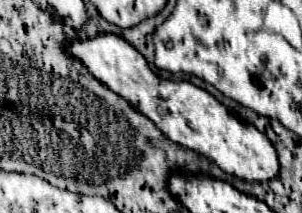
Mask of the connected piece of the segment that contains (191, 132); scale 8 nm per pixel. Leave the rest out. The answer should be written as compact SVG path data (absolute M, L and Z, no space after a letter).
M99 34L91 40L73 40L65 44L65 54L81 60L91 76L109 90L125 98L139 114L147 116L171 142L189 148L213 160L223 172L249 182L265 182L279 170L277 154L271 142L249 122L241 122L209 92L191 82L163 80L151 72L147 60L117 34Z

